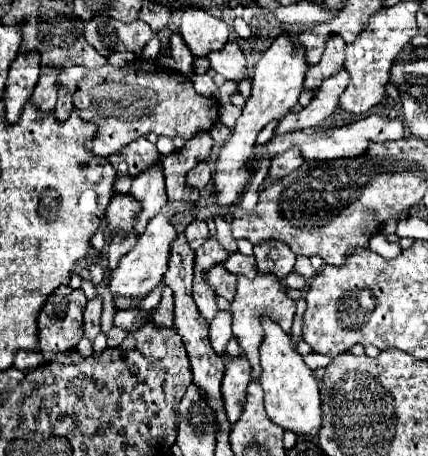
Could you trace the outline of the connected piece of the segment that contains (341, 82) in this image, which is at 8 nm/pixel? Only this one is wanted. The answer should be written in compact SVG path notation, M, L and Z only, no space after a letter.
M341 69L337 75L325 79L319 93L315 95L315 99L303 111L289 113L277 123L275 135L285 135L289 131L301 131L301 129L317 127L323 119L327 119L337 109L339 97L345 91L347 81L349 81L349 75L345 69Z

